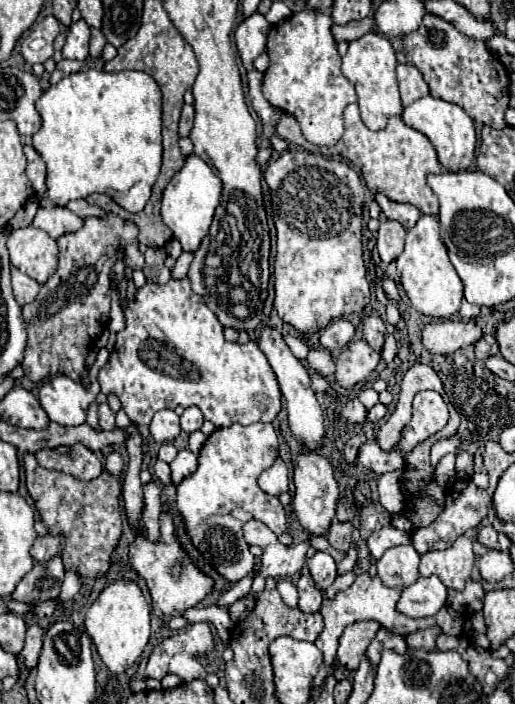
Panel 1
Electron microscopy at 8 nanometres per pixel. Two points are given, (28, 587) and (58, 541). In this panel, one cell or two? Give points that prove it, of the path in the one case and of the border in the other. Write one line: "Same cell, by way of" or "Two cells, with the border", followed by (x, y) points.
Two cells, with the border (34, 561), (40, 562), (41, 564), (46, 564), (47, 562), (49, 562), (49, 560), (51, 560), (51, 558), (60, 556)

